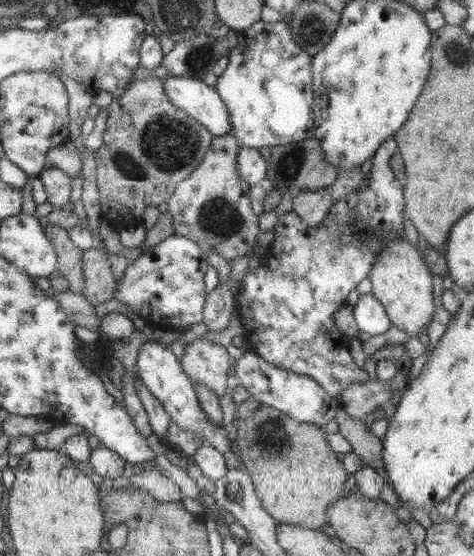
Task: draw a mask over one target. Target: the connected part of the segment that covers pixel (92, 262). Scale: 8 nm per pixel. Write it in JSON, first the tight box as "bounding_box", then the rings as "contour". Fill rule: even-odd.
{"bounding_box":[82,248,117,305],"contour":[[[91,248],[82,252],[85,287],[82,293],[91,305],[101,305],[114,298],[117,281],[110,260],[99,248]]]}

